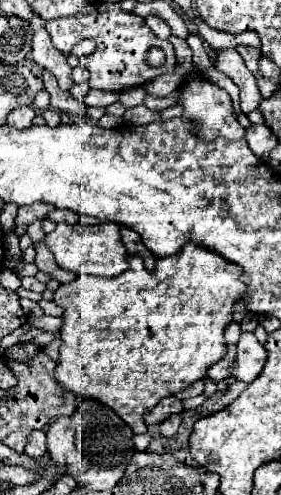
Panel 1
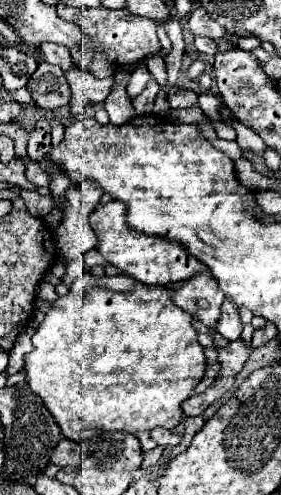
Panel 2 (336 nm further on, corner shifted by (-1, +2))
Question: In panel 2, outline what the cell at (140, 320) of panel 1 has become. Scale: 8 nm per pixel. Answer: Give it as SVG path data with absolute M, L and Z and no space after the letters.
M83 272L67 296L57 298L45 320L33 334L33 352L25 356L27 384L39 394L65 438L87 440L85 432L143 432L163 426L173 430L181 418L179 408L207 372L205 348L199 344L199 332L193 326L195 316L183 312L167 296L167 288L147 288L129 276L93 276Z

